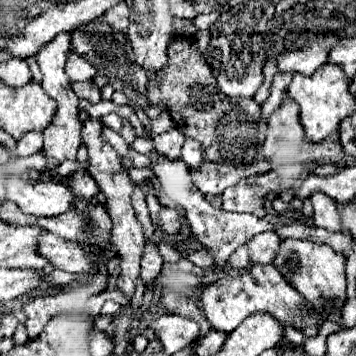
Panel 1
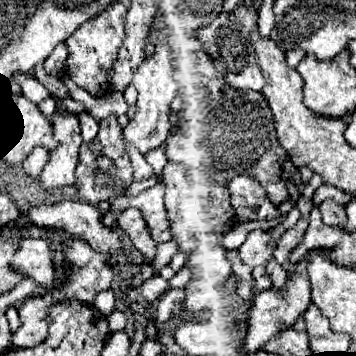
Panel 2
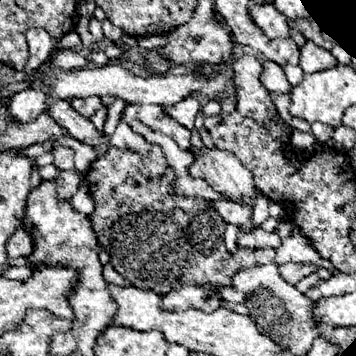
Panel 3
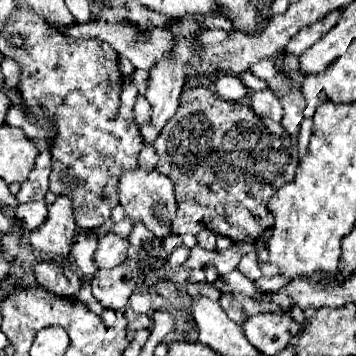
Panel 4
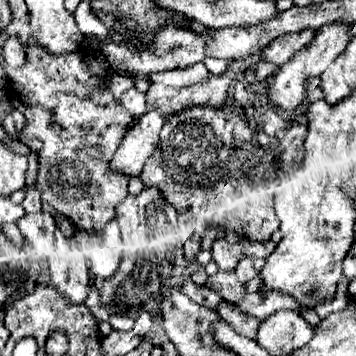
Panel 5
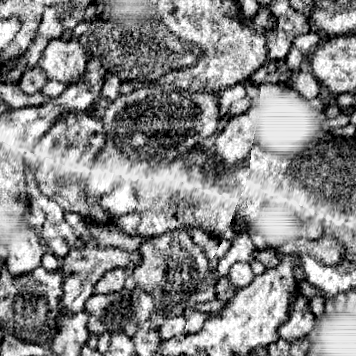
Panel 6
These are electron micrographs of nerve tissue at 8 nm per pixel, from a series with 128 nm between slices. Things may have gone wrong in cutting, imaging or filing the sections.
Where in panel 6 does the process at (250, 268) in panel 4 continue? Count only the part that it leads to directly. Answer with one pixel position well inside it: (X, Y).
(240, 275)

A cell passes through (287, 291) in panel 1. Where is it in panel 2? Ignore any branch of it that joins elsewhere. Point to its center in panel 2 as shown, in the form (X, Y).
(262, 282)

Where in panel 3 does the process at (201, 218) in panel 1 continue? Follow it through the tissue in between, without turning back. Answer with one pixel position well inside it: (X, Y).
(80, 128)

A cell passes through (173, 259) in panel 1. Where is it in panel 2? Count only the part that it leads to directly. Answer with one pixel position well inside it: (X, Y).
(183, 276)

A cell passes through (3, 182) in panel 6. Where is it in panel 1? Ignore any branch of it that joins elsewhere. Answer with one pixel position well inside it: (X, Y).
(20, 110)

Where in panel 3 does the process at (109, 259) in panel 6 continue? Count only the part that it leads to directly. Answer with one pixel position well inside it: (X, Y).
(272, 78)

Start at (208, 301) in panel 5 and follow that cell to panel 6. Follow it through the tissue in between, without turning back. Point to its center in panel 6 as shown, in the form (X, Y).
(173, 328)

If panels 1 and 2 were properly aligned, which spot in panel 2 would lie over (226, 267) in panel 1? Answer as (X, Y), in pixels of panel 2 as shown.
(224, 260)

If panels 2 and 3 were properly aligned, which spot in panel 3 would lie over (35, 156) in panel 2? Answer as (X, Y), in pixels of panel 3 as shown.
(303, 101)

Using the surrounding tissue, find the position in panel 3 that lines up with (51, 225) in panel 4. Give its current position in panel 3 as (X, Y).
(240, 69)

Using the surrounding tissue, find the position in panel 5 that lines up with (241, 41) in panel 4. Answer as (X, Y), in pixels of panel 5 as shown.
(237, 42)

